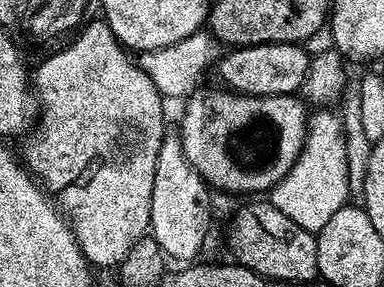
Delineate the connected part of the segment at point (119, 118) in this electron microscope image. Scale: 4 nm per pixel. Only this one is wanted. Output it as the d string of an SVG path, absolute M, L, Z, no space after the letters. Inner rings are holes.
M104 21L87 23L76 32L76 35L78 34L77 40L70 47L65 47L62 51L47 56L38 65L37 72L32 72L31 90L39 104L39 118L32 130L24 136L25 155L23 154L23 162L29 174L41 184L45 194L55 200L61 214L68 219L69 228L75 233L77 244L86 261L94 268L116 268L123 261L123 257L127 257L131 245L135 245L135 241L146 238L149 230L151 189L155 185L155 160L159 158L159 145L167 134L164 107L166 104L163 102L163 96L155 89L151 77L147 77L147 73L143 73L143 69L137 64L136 58L116 39L115 33L111 31L107 23Z

